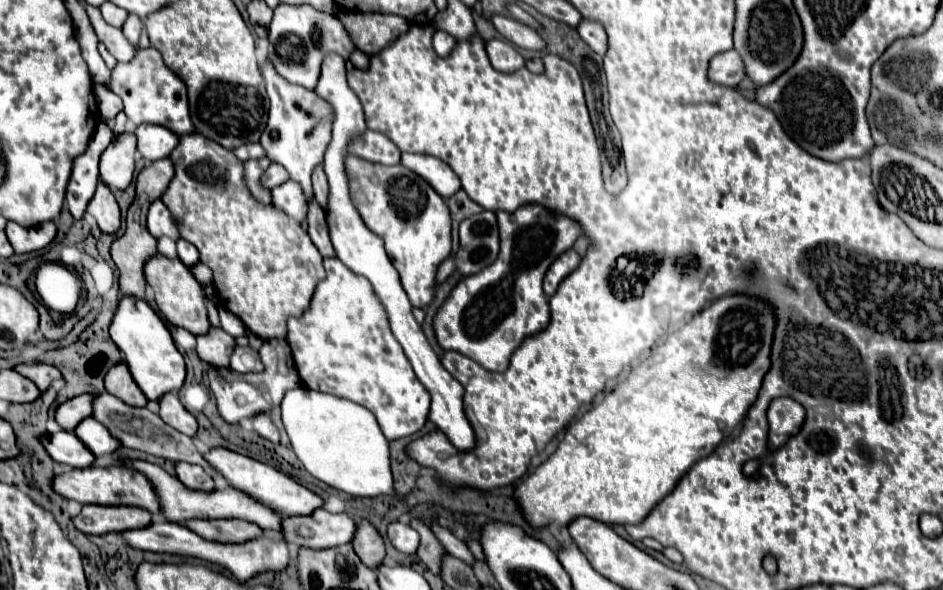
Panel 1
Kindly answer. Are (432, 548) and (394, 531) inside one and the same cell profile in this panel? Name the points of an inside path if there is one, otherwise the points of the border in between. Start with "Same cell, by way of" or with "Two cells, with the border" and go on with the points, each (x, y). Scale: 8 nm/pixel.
Two cells, with the border (407, 519), (408, 523), (419, 533), (420, 536), (419, 547), (417, 548), (416, 555)

